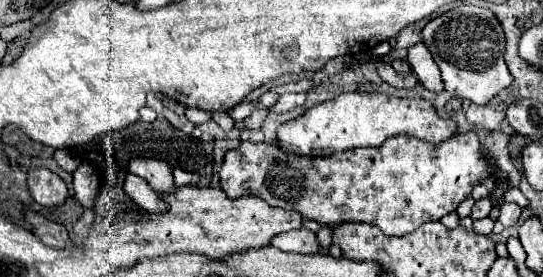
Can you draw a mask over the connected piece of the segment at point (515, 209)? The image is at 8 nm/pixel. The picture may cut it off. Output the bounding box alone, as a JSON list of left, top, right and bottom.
[499,203,521,227]

